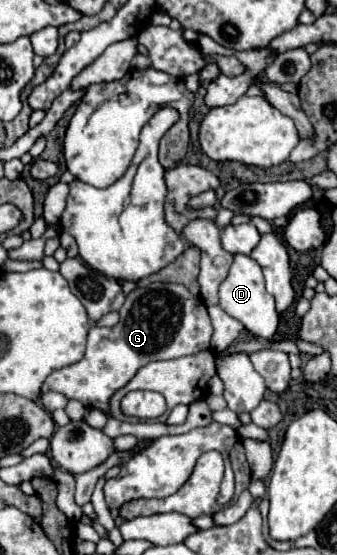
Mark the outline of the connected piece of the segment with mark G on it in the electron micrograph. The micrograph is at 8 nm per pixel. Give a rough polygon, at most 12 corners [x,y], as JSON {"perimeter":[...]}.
{"perimeter":[[183,284],[135,288],[85,356],[51,372],[107,412],[141,366],[209,350],[205,304]]}

